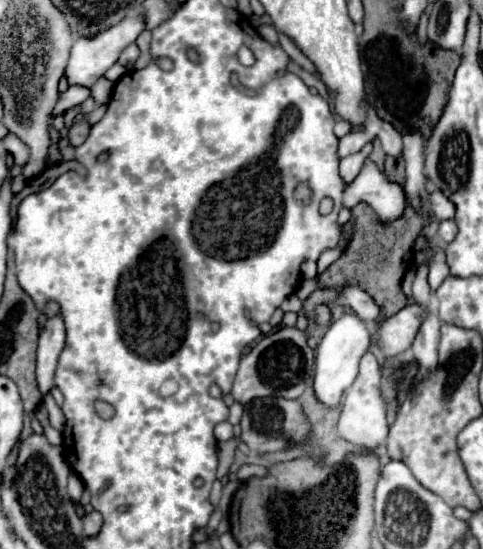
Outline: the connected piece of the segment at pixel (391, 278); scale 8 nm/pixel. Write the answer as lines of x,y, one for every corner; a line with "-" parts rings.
360,202
352,208
352,234
346,240
346,248
342,250
342,256
330,264
324,274
318,278
320,288
334,288
340,290
340,286
352,282
364,288
370,296
404,296
400,284
408,268
414,260
414,242
420,236
424,224
428,222
428,214
420,214
410,202
406,202
404,214
392,222
384,222
378,218
378,214
372,210
370,204

